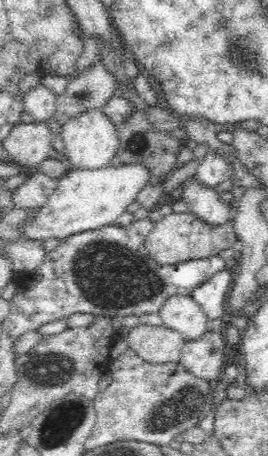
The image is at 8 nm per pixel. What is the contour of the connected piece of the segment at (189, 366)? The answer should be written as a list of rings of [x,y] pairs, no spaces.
[[[223,330],[208,332],[193,341],[186,341],[179,363],[198,379],[216,383],[222,376],[224,359],[228,352]]]

